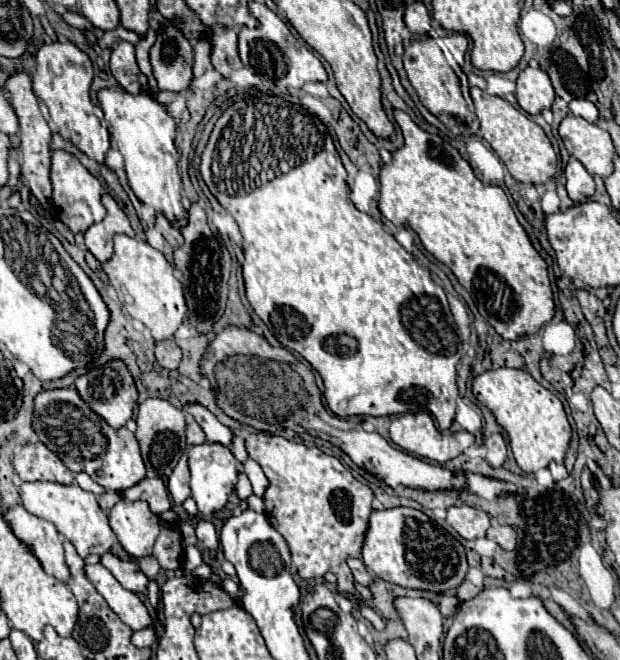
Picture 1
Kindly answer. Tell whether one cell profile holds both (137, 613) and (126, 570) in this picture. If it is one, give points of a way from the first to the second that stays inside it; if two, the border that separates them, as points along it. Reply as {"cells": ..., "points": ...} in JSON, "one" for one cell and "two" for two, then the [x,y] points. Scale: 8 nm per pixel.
{"cells":"two","points":[[101,563],[112,572],[112,575],[116,577],[122,587],[141,596]]}

